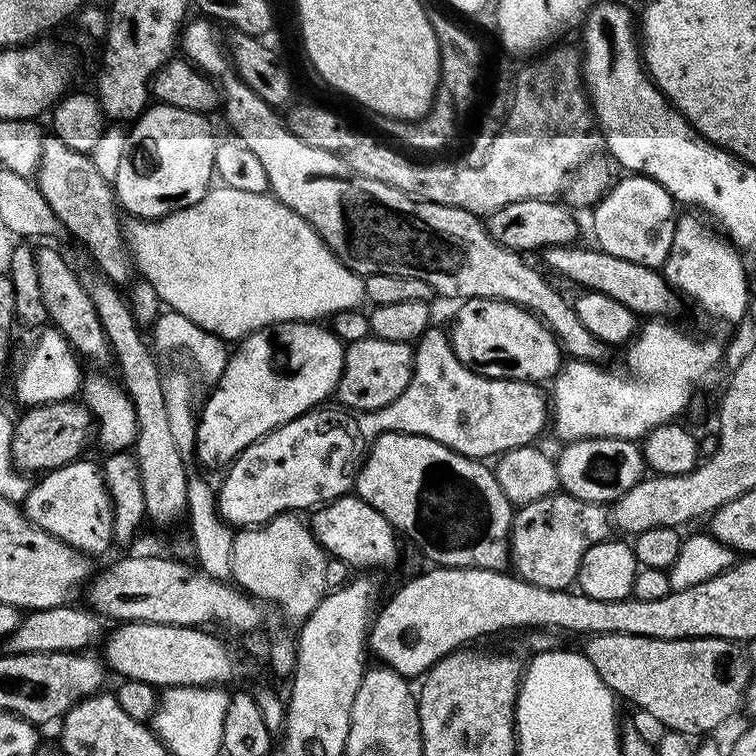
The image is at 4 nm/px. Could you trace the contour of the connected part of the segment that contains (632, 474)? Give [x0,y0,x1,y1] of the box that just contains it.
[555,436,646,504]

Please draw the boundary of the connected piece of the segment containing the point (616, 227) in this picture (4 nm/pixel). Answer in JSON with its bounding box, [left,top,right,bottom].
[598,174,678,269]

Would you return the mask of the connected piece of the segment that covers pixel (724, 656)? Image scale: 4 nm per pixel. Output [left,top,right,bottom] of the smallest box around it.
[582,633,750,737]

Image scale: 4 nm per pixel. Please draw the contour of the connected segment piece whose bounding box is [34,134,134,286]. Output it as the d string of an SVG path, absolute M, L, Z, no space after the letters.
M55 134L45 135L42 162L34 180L50 204L50 209L54 210L65 227L67 235L84 243L100 275L117 286L127 285L134 276L134 261L125 243L125 229L120 220L116 193L109 180L98 174L98 166L91 155L70 150L70 146L66 146L66 142Z

